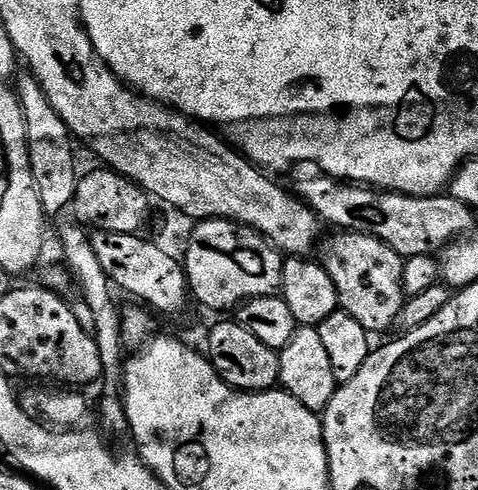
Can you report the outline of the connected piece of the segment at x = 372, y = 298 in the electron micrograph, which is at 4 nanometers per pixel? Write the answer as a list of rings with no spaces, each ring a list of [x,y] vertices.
[[[355,231],[331,235],[334,236],[326,243],[324,266],[328,277],[332,277],[332,285],[336,285],[339,308],[356,317],[356,321],[360,321],[360,325],[364,325],[364,329],[371,333],[393,328],[404,302],[403,256],[376,237],[368,237]]]

